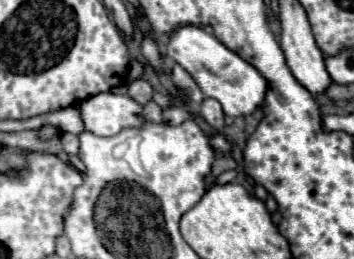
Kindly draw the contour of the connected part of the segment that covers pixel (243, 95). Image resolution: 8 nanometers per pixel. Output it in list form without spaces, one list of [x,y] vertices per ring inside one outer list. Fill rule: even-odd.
[[[180,26],[178,30],[174,30],[166,44],[166,56],[188,70],[188,74],[192,74],[192,78],[200,86],[202,94],[222,104],[226,116],[248,116],[262,106],[268,88],[264,76],[246,60],[242,60],[236,52],[220,44],[212,34],[204,32],[200,26]]]

